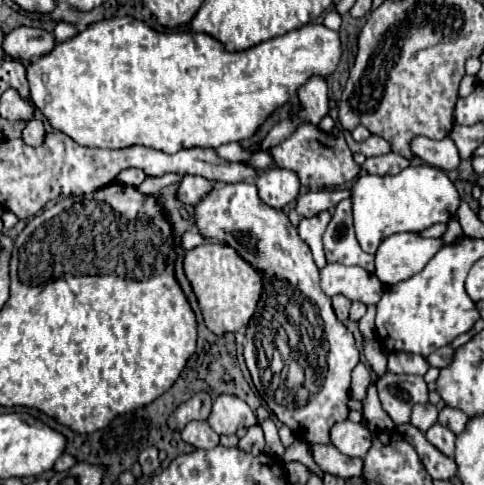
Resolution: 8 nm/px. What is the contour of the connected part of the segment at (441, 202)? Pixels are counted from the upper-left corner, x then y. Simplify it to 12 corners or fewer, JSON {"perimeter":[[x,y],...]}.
{"perimeter":[[442,169],[362,173],[350,185],[360,247],[456,215]]}

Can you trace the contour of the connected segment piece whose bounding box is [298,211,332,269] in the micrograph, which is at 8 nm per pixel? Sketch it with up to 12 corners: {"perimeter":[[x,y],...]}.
{"perimeter":[[330,211],[302,219],[298,235],[310,247],[314,263],[326,265],[322,235],[330,223]]}

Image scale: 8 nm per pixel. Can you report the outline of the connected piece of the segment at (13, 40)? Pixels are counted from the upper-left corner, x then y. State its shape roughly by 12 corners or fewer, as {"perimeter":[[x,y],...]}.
{"perimeter":[[18,27],[4,39],[4,51],[20,61],[48,55],[52,33]]}

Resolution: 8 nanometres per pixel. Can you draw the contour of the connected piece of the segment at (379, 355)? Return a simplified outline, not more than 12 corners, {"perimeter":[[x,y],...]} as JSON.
{"perimeter":[[364,341],[364,355],[376,379],[386,373],[388,353],[378,341]]}

